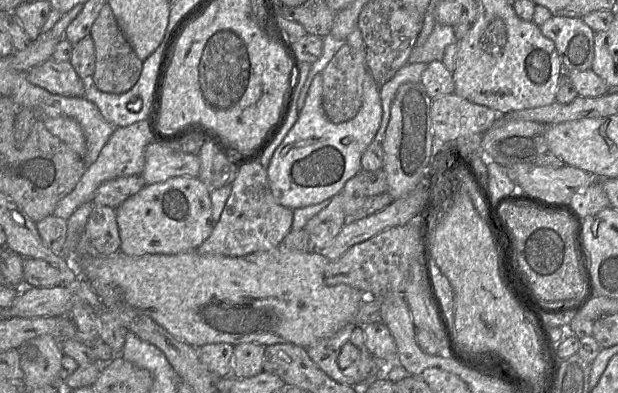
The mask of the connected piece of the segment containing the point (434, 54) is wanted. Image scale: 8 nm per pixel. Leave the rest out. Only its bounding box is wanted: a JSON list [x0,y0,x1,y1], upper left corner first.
[407,23,459,64]

